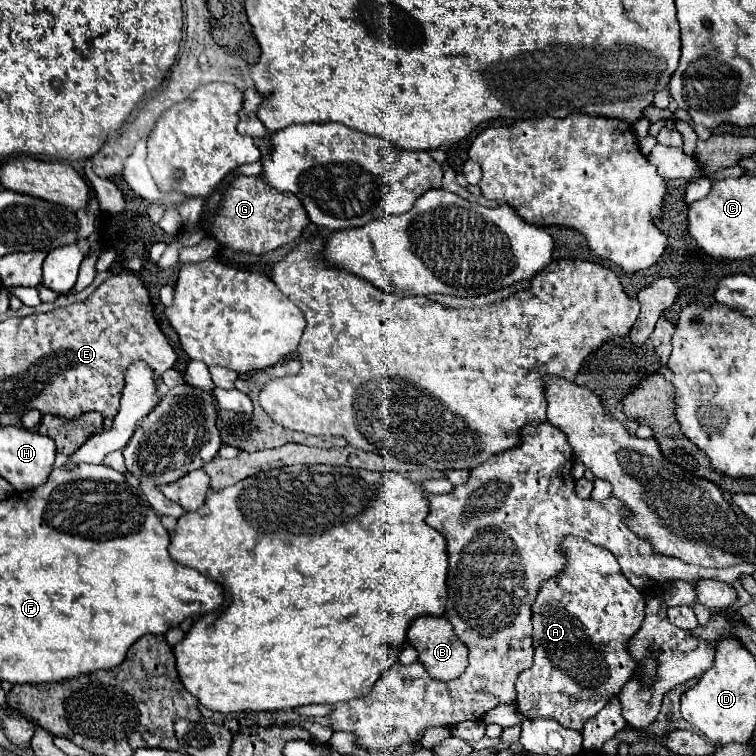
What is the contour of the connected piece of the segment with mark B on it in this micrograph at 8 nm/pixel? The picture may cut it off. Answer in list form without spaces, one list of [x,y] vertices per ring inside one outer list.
[[[420,616],[416,618],[410,628],[408,628],[408,636],[406,636],[406,642],[416,648],[418,652],[418,660],[422,662],[422,666],[426,668],[426,672],[434,678],[434,680],[440,680],[440,682],[448,682],[448,680],[454,680],[458,678],[466,666],[468,666],[468,648],[464,646],[464,642],[454,634],[450,622],[440,616]]]

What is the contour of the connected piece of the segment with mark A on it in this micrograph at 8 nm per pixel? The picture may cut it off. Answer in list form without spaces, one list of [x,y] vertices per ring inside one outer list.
[[[574,536],[562,540],[562,550],[568,552],[566,568],[542,584],[532,606],[534,666],[522,672],[516,680],[516,704],[524,718],[554,718],[558,724],[582,732],[584,722],[596,716],[612,696],[618,696],[630,678],[640,678],[642,686],[652,686],[656,682],[658,660],[636,660],[628,652],[630,638],[644,622],[644,596],[620,572],[618,560],[604,548]]]

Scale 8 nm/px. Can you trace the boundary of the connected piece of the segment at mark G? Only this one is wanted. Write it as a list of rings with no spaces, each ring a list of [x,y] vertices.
[[[238,176],[228,186],[222,208],[214,214],[214,218],[210,218],[208,230],[220,244],[234,250],[266,254],[296,240],[308,224],[308,214],[304,212],[298,196],[292,196],[292,192],[274,192],[274,188],[268,188],[260,176]]]

